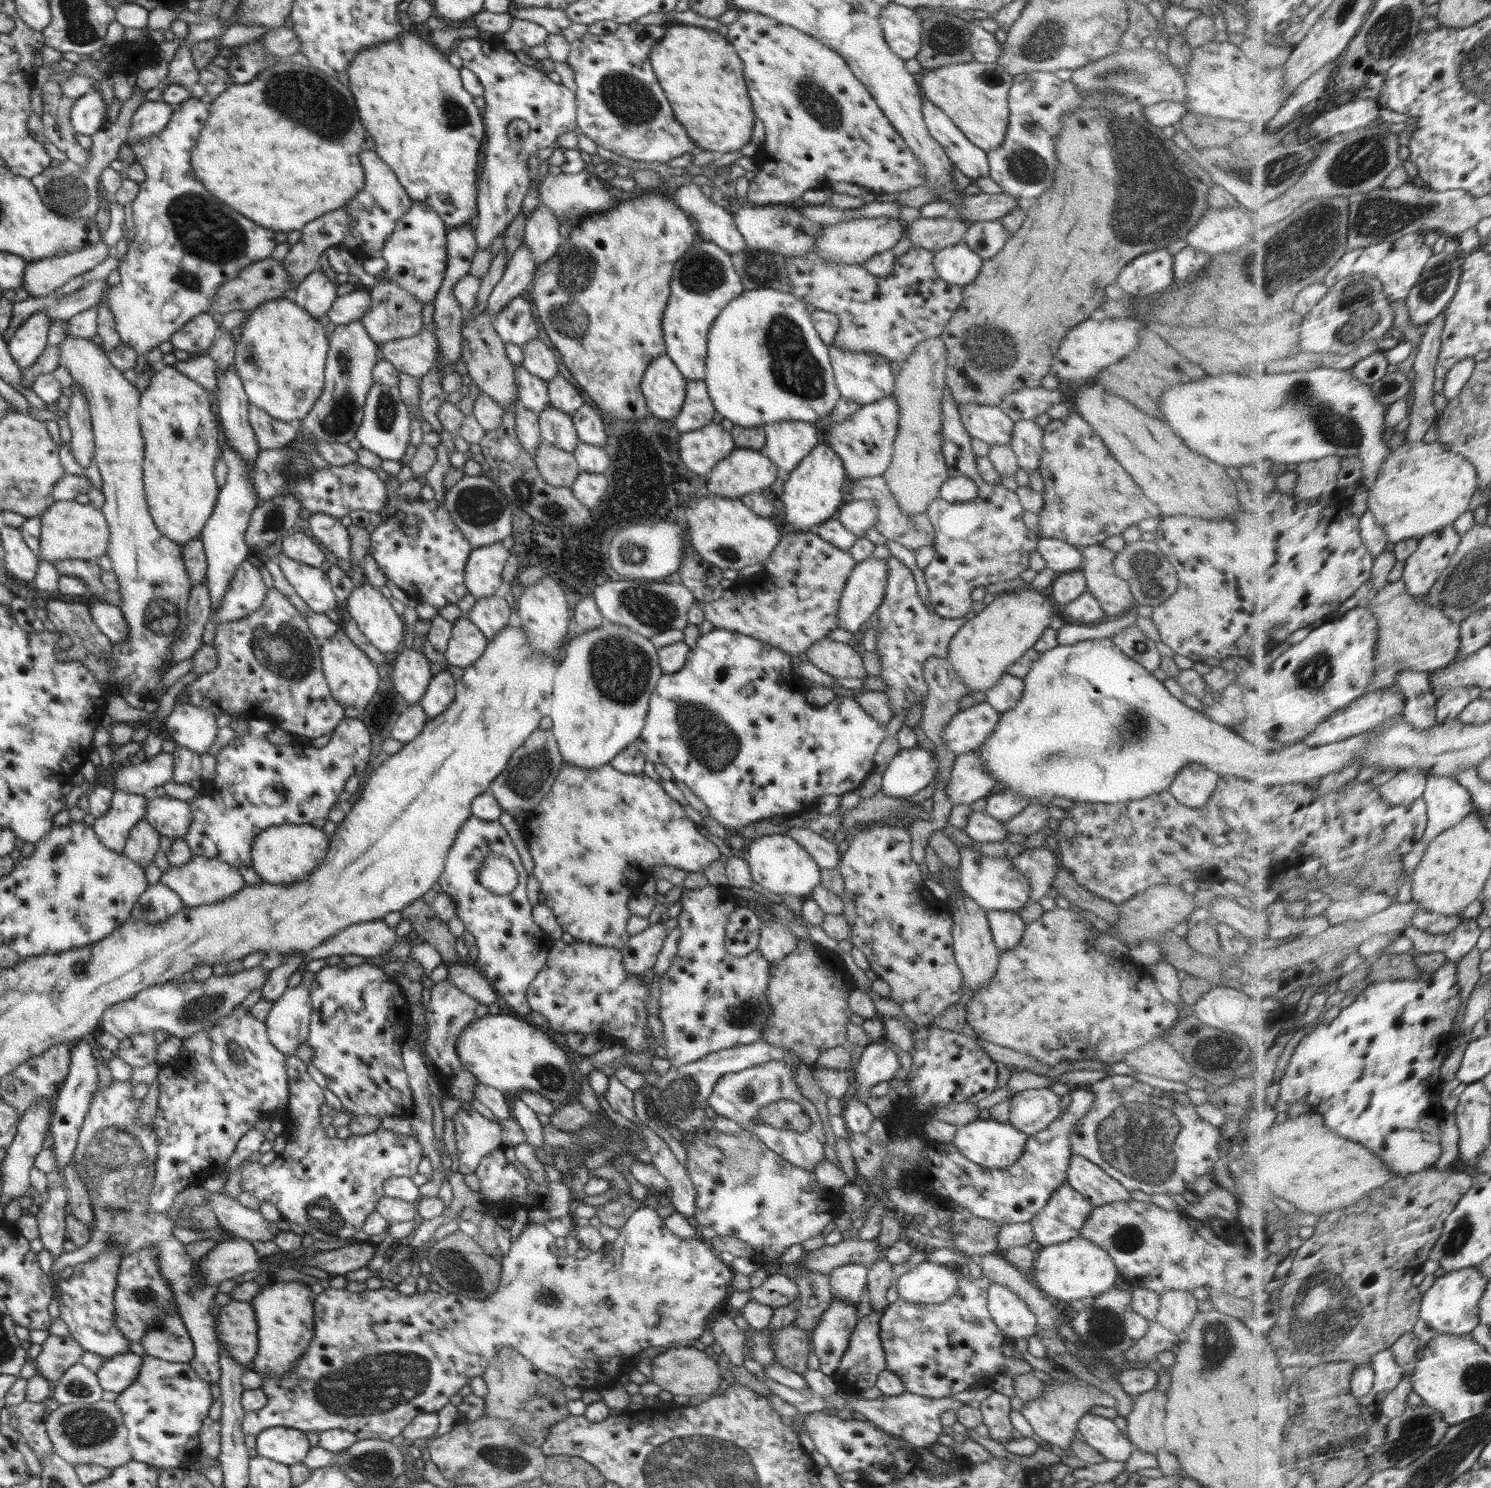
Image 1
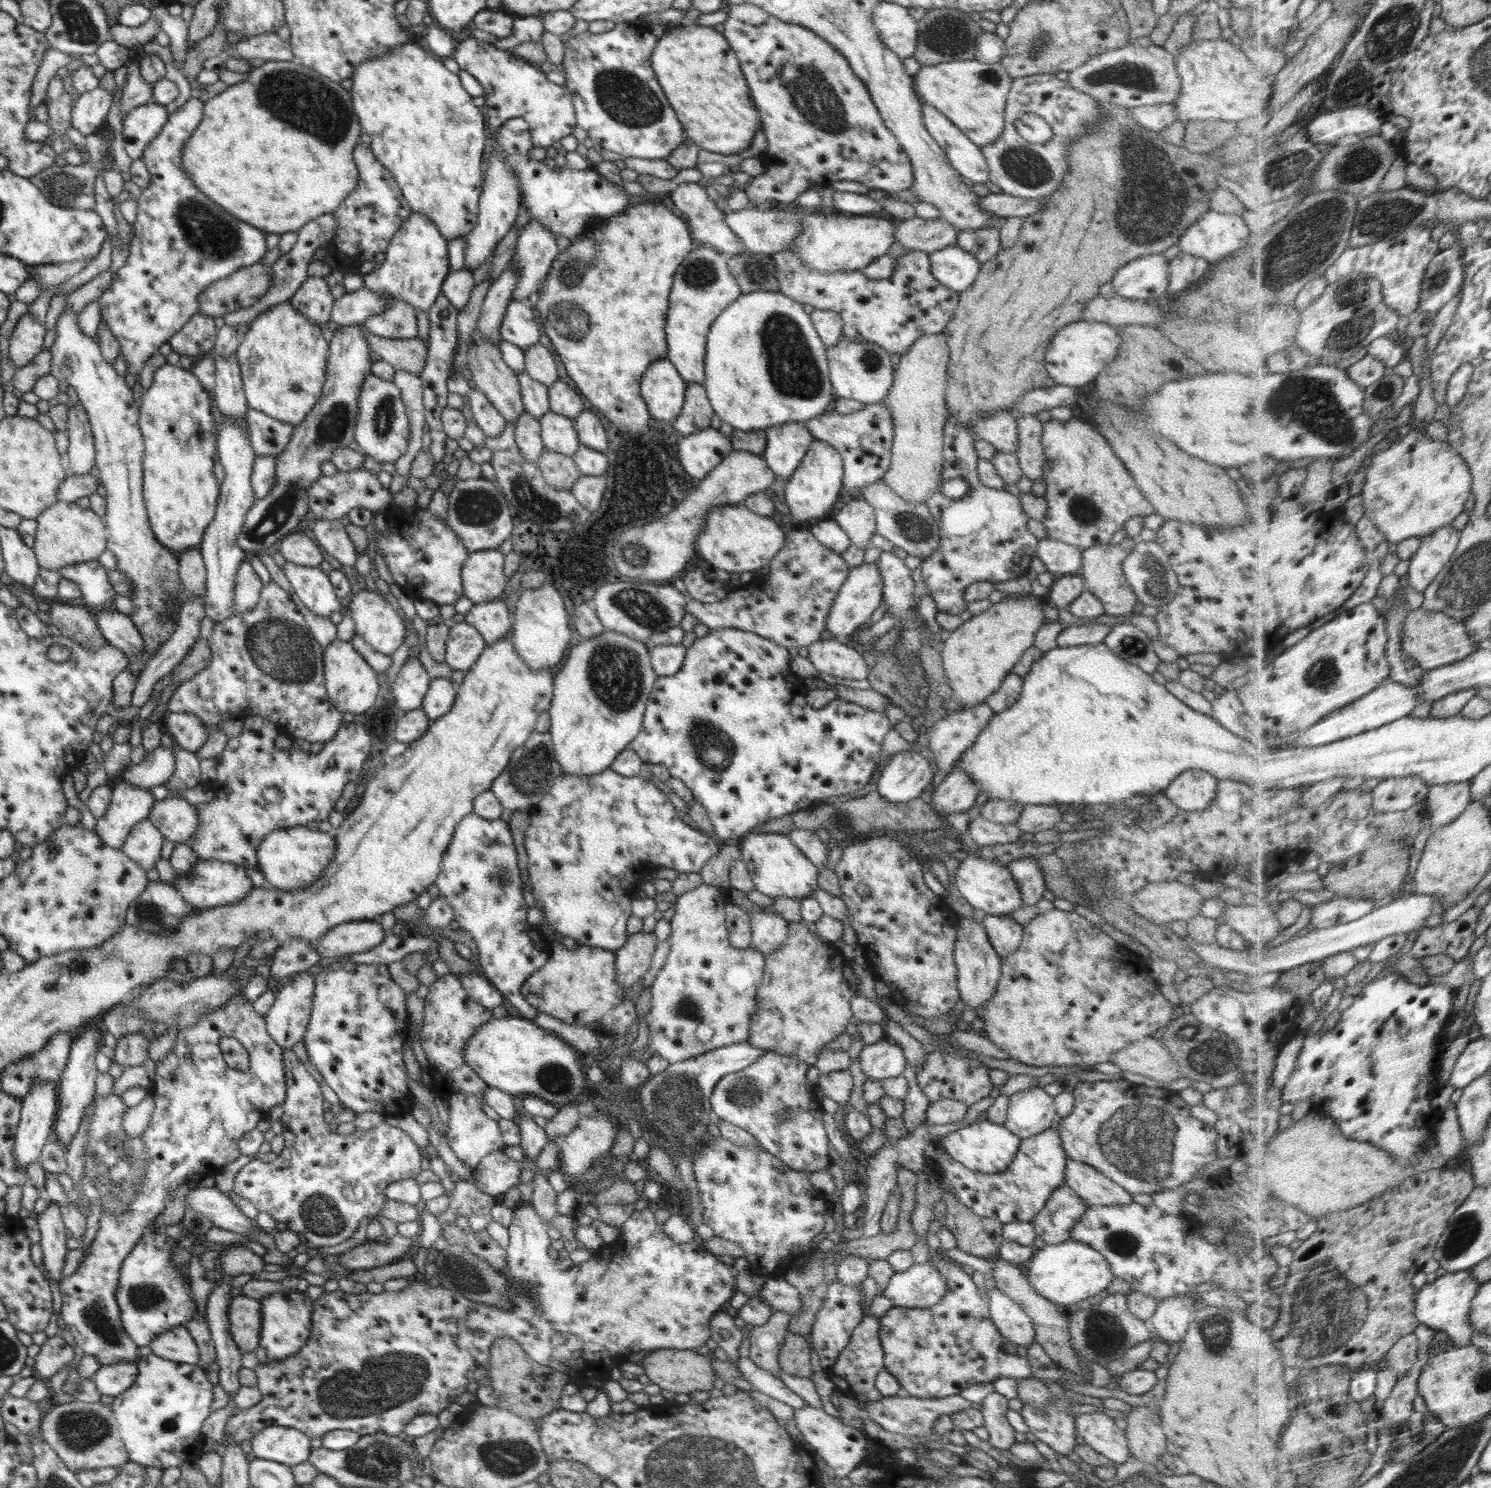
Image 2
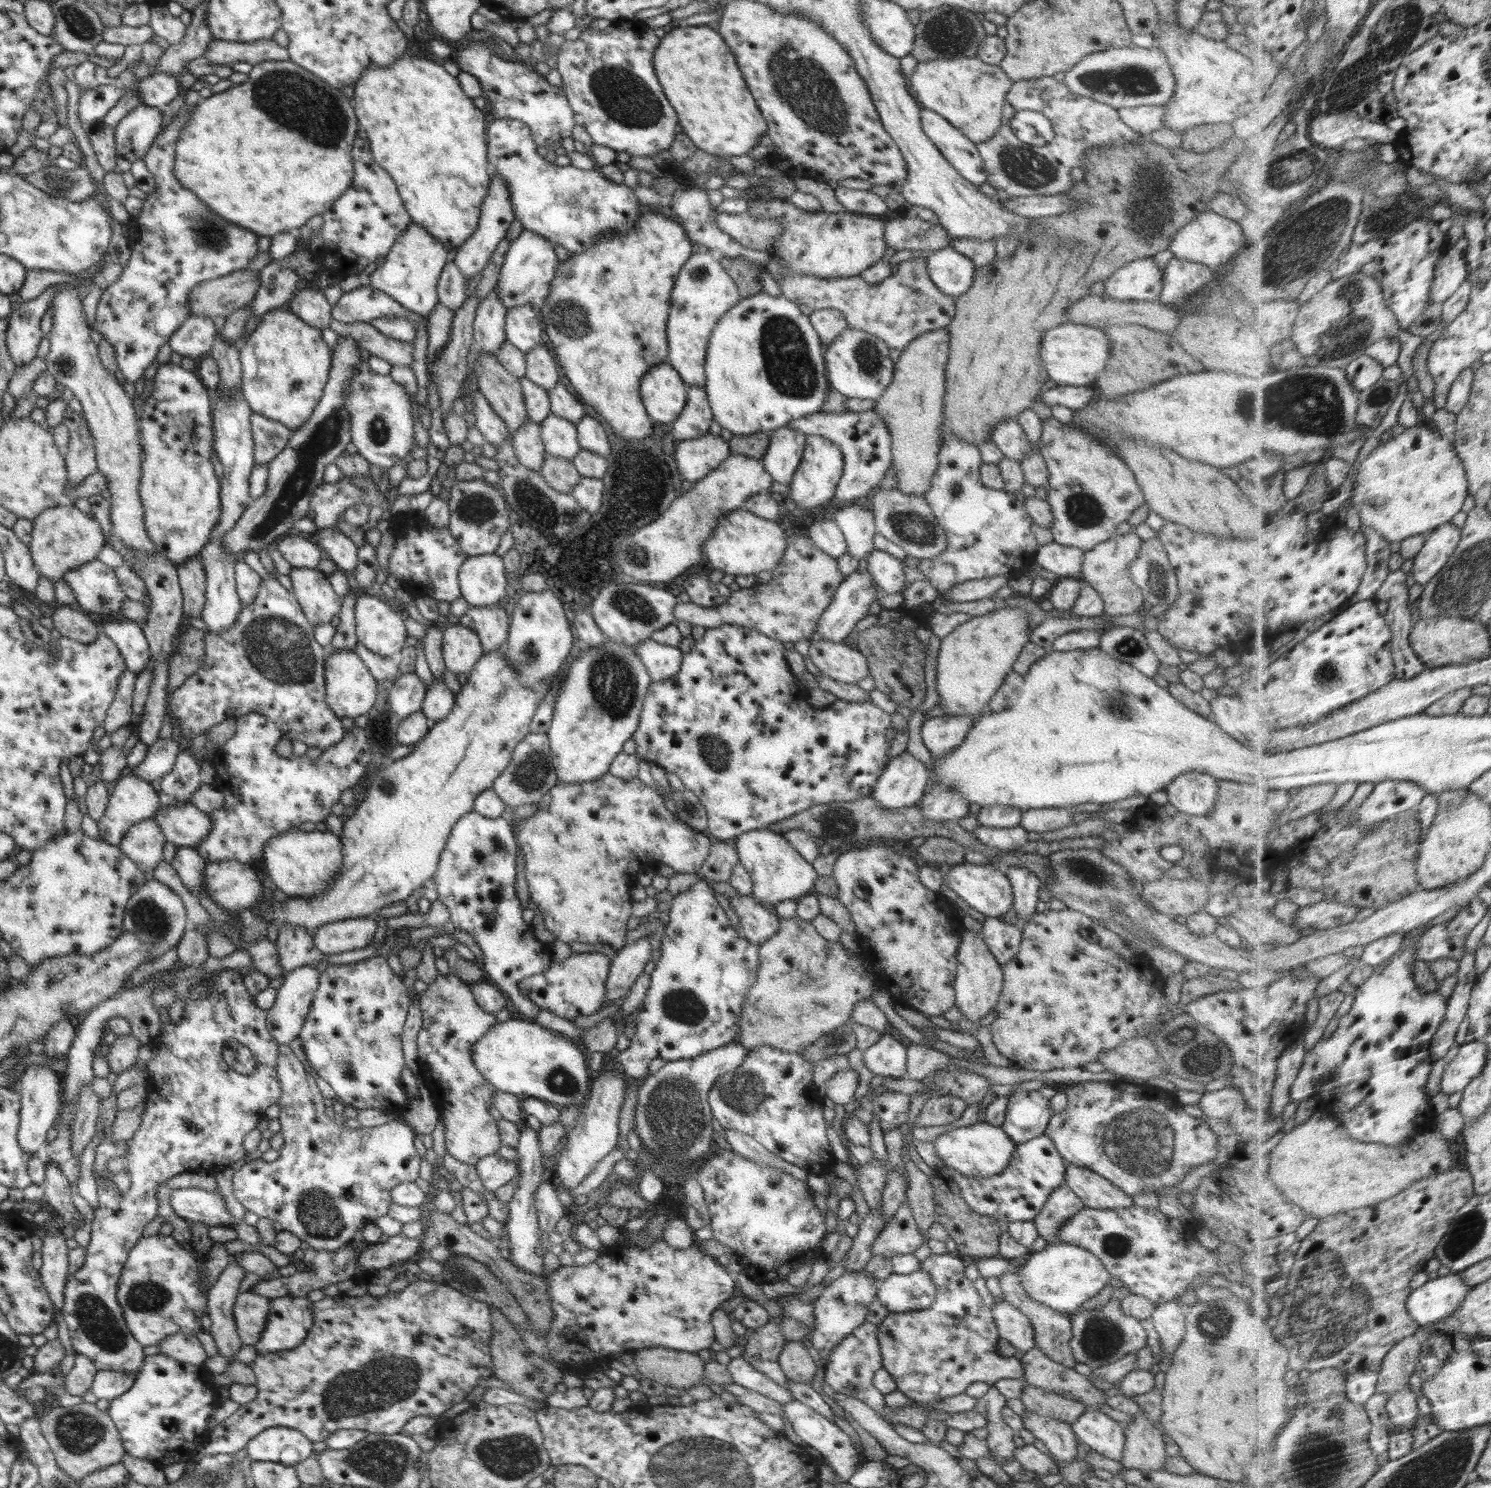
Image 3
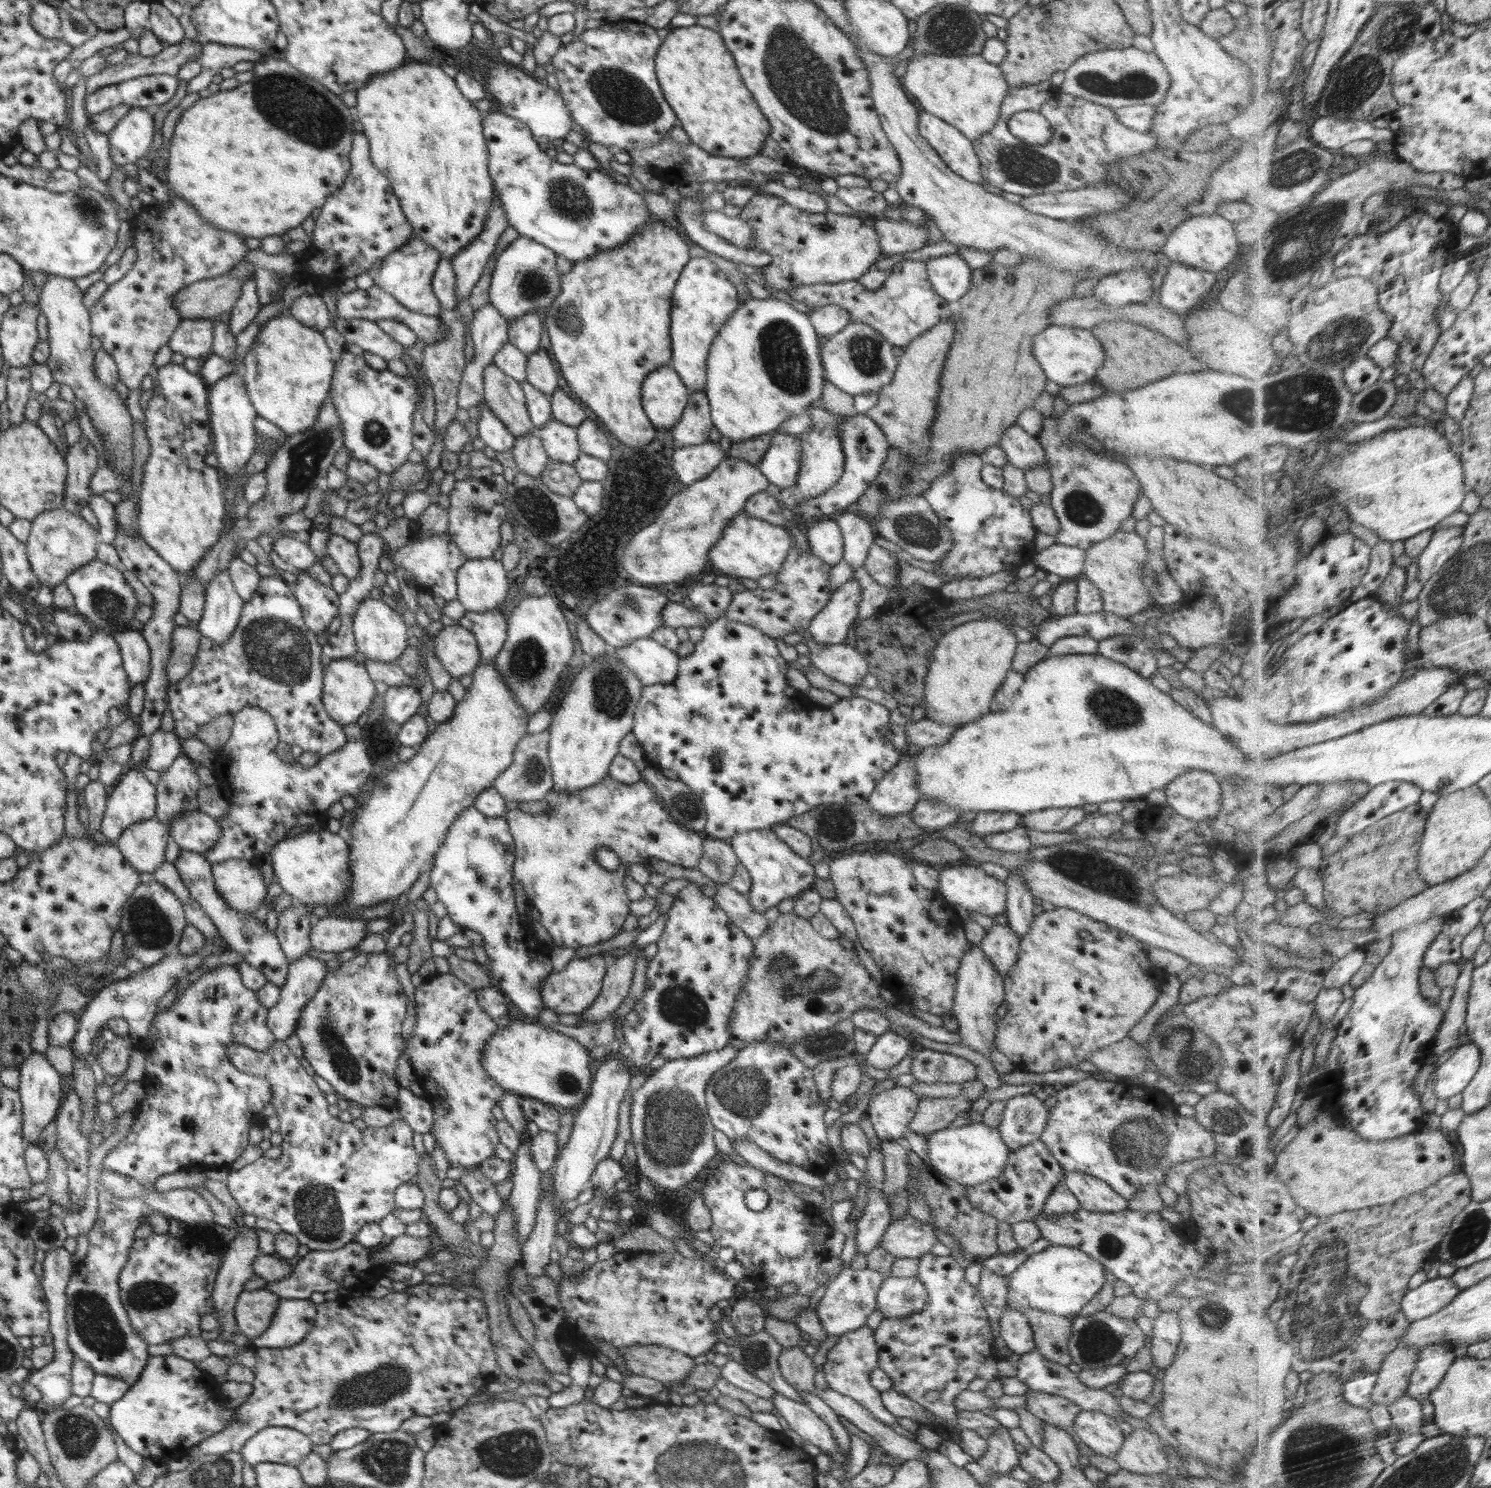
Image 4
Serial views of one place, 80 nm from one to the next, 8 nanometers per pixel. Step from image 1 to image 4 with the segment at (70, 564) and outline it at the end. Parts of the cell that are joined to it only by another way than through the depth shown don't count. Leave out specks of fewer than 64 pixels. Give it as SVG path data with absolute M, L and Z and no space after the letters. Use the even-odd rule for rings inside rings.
M98 559L76 568L65 580L68 590L73 594L77 614L84 617L94 631L107 632L131 628L134 610L140 605L133 588L126 582L122 567L114 567Z

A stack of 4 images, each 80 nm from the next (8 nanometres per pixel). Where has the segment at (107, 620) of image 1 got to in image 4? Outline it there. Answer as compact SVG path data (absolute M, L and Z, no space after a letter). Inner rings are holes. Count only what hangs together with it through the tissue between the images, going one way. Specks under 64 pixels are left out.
M128 628L111 634L120 647L130 684L144 684L150 672L151 652L141 631Z

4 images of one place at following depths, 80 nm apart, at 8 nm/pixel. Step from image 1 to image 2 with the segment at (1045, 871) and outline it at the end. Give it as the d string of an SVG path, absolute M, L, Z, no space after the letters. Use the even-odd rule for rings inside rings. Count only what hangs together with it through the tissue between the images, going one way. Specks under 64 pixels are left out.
M1035 857L1015 859L1006 866L1018 884L1022 906L1032 906L1043 898L1046 891L1045 876Z

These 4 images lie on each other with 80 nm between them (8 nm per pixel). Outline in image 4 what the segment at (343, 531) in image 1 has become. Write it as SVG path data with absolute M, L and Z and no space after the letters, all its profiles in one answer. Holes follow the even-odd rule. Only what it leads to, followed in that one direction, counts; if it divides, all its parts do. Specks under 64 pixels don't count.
M331 532L326 544L326 555L336 563L338 570L350 580L360 572L360 558L357 554L356 543L349 542L343 536Z

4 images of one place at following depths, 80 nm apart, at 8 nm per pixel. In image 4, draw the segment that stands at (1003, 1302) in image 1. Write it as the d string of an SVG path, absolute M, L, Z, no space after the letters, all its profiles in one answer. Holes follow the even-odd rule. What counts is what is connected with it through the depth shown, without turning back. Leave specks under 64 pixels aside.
M1005 1308L999 1325L1000 1336L1012 1352L1023 1355L1035 1350L1033 1330L1023 1313L1016 1309Z

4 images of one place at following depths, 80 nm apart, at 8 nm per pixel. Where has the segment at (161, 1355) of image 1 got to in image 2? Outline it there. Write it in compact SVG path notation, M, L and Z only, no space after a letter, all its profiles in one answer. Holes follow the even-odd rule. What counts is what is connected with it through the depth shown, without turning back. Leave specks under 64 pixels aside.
M184 1325L175 1326L170 1331L155 1336L148 1345L156 1356L166 1360L185 1364L200 1362L199 1348Z

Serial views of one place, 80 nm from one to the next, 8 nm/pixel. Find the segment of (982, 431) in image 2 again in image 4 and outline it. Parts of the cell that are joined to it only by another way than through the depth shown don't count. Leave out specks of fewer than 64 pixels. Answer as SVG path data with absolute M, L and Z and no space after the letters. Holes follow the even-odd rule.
M1018 424L1004 432L997 447L1006 453L1008 463L1022 472L1026 472L1028 468L1036 468L1036 466L1047 470L1049 468L1047 456L1040 442Z

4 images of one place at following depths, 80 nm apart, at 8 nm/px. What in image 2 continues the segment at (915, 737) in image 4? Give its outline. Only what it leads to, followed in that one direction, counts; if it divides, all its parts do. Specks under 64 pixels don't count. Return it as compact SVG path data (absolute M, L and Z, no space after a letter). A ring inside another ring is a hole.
M984 702L969 709L951 712L929 728L929 750L934 756L938 769L932 775L933 789L942 783L942 780L952 770L957 760L966 752L966 749L974 744L977 736L984 730L985 725L992 718L993 713L993 710Z

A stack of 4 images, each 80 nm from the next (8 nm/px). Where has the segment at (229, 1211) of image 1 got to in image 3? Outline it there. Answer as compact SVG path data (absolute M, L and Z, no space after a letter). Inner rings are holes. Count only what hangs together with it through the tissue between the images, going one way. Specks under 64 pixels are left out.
M196 1187L174 1189L170 1206L189 1224L204 1222L208 1226L228 1228L233 1227L233 1221L239 1221L226 1209L226 1201L218 1193Z

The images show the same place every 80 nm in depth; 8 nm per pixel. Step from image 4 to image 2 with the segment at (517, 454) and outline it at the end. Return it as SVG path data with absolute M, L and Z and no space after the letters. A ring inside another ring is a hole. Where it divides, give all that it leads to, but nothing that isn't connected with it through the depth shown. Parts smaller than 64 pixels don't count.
M520 414L518 422L515 424L515 442L520 450L520 454L535 463L538 457L545 450L541 440L541 427L539 420L532 418L530 414Z

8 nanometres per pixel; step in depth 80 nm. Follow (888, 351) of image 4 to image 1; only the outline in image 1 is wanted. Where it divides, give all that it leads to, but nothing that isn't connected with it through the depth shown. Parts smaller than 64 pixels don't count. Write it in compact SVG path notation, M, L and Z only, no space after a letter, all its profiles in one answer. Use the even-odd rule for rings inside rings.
M828 345L835 383L841 398L848 398L860 405L868 405L891 395L895 387L895 376L890 371L890 361L873 352L850 352Z

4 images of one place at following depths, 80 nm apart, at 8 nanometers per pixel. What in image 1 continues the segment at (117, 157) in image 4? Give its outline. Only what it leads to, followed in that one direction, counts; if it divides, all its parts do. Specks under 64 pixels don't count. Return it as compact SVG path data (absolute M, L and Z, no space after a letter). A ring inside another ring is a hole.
M145 100L132 117L126 145L132 148L136 141L166 128L173 111L174 107L162 100Z

